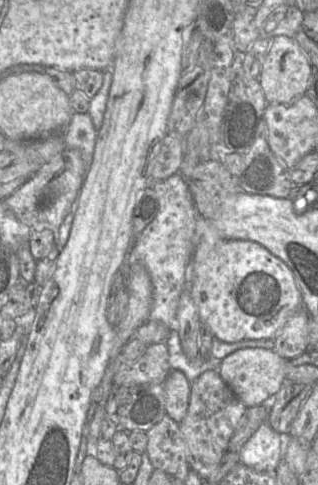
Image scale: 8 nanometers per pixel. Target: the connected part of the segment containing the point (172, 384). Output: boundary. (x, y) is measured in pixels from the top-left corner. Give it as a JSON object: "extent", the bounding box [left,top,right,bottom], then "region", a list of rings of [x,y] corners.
{"extent":[163,370,190,424],"region":[[[171,370],[163,384],[166,413],[178,424],[186,416],[189,407],[190,385],[180,370]]]}

